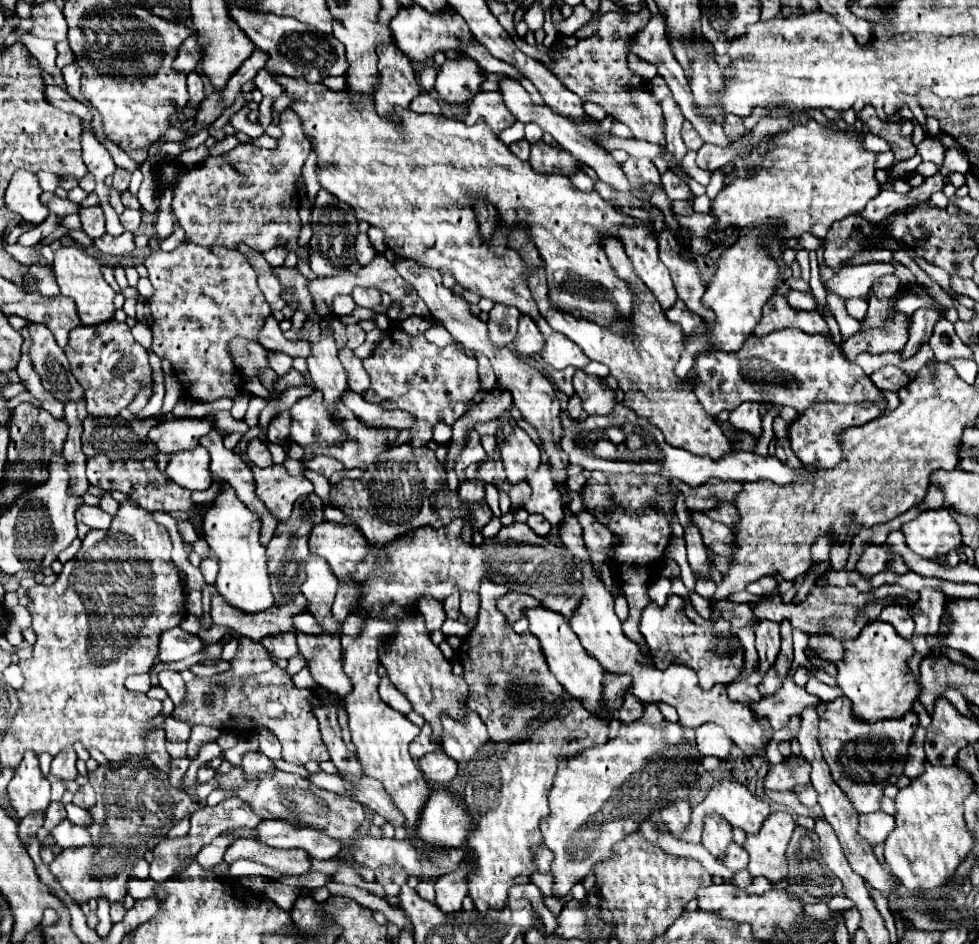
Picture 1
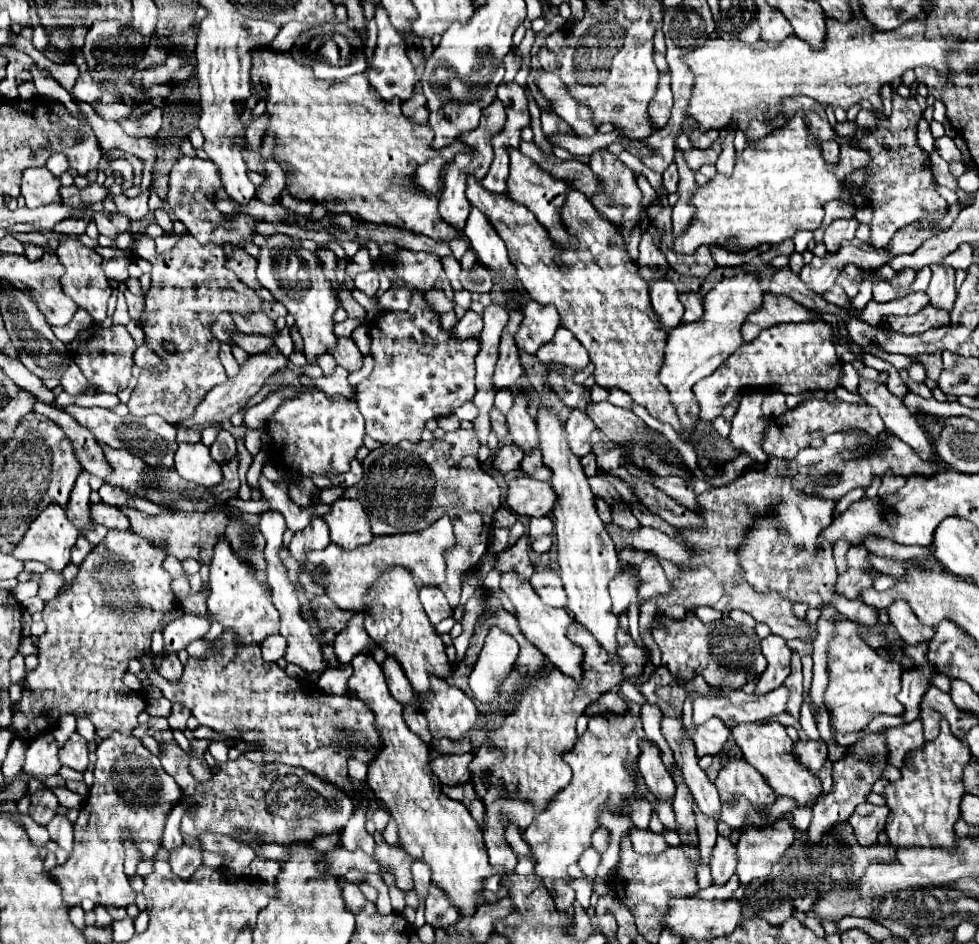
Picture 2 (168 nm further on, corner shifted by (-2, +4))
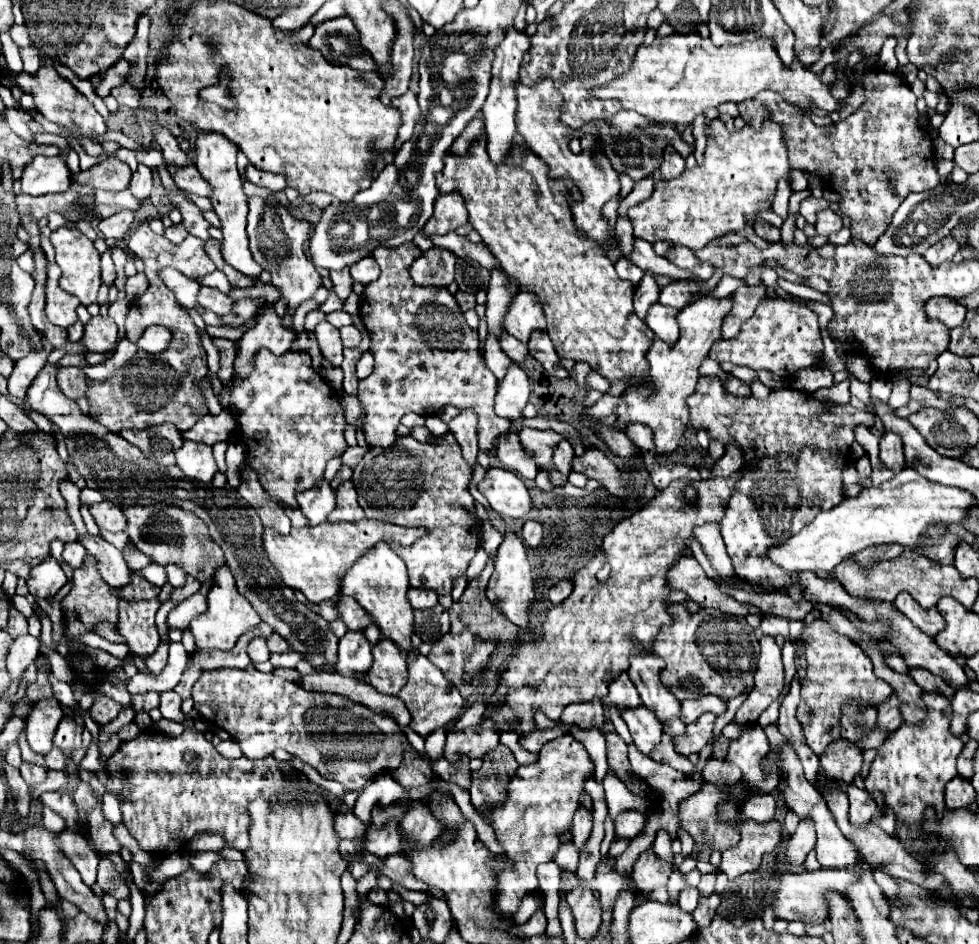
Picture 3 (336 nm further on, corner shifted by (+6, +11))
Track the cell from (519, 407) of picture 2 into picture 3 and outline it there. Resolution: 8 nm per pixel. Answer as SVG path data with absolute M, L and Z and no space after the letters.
M511 362L505 378L497 386L497 396L495 396L497 416L507 416L515 426L519 426L523 420L523 408L529 400L529 394L531 388L527 374L517 362Z

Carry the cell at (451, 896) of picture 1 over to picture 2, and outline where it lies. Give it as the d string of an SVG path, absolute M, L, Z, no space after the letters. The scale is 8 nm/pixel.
M431 883L431 887L429 887L429 895L425 899L425 905L427 905L425 907L427 923L433 923L437 917L441 917L443 923L449 925L449 923L455 923L459 917L459 911L455 909L455 905L447 897L447 893L441 887L437 887L435 883Z

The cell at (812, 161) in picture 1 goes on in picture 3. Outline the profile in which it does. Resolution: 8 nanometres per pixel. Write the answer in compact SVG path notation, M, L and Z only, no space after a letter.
M711 120L705 136L707 146L701 166L671 180L657 180L653 194L627 210L635 238L651 244L665 238L675 246L701 250L715 236L741 232L745 218L755 220L757 210L771 208L777 182L791 174L787 150L781 142L783 128L767 120L759 132L751 126L729 132L721 120Z

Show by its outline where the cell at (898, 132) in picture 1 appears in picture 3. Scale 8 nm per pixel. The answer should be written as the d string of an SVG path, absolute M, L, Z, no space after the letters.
M877 68L869 70L861 82L866 100L859 110L825 128L815 126L801 108L787 104L781 94L773 90L759 92L755 98L739 104L739 108L745 124L751 124L755 130L759 130L765 120L785 126L783 134L791 168L819 174L821 182L841 196L839 208L851 220L851 236L873 246L889 228L895 208L899 208L911 192L935 190L941 178L935 170L933 138L917 124L917 98L911 88L893 74L879 76Z

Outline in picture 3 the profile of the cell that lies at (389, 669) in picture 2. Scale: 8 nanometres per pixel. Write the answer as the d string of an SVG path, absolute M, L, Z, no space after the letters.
M381 636L373 646L373 658L369 684L381 694L397 696L407 682L407 656L389 638Z

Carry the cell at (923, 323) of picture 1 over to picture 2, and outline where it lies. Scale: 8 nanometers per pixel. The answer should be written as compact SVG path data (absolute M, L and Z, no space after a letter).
M933 263L933 277L927 287L929 301L935 309L941 311L951 311L955 305L955 271L943 263Z

